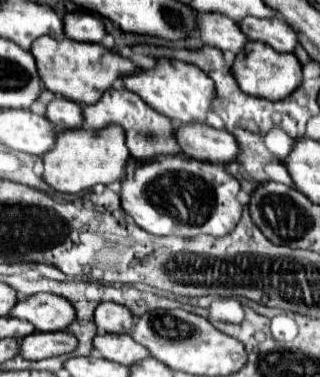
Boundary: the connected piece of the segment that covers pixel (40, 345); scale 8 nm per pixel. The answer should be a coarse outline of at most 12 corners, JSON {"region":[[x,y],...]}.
{"region":[[37,331],[21,339],[29,361],[69,355],[77,337],[69,331]]}

